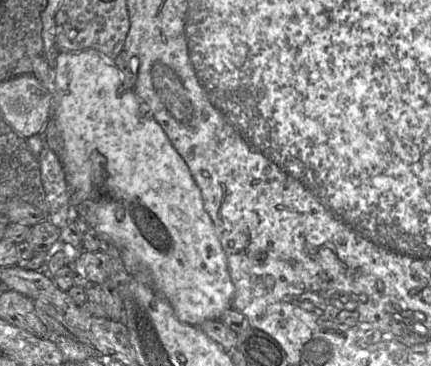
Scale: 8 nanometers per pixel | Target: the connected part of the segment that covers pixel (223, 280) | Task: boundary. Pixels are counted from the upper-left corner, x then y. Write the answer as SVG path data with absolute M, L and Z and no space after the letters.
M95 49L81 51L60 51L52 69L54 92L53 117L57 121L63 138L60 162L65 180L72 194L84 197L81 217L96 234L106 235L120 250L123 263L129 274L140 282L151 284L170 303L177 318L191 325L200 325L208 319L219 319L222 313L232 307L233 283L229 263L221 247L215 226L209 216L200 189L183 158L173 147L162 127L132 89L125 89L123 77L114 65Z

